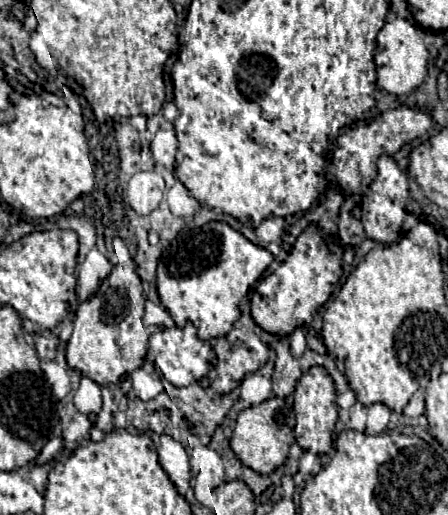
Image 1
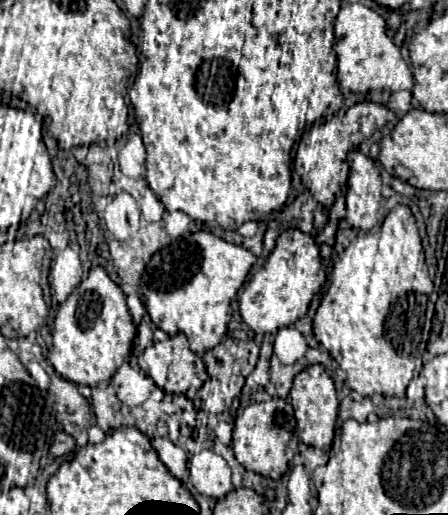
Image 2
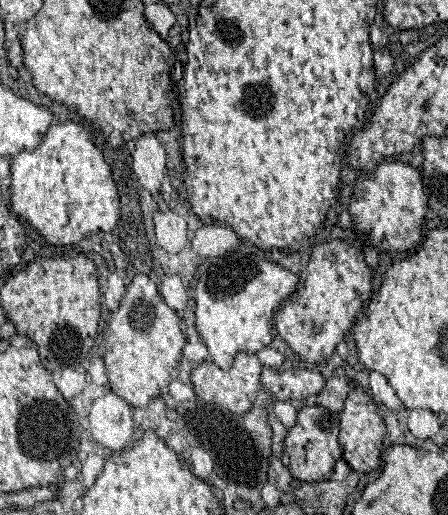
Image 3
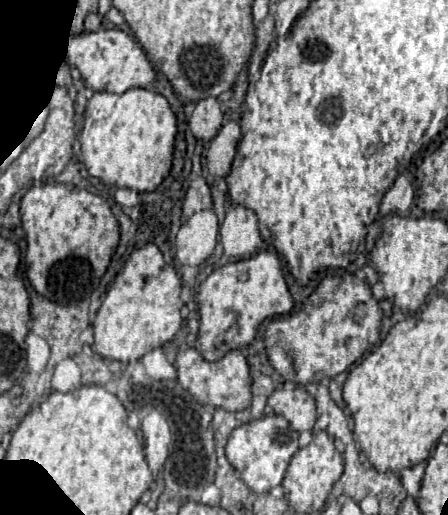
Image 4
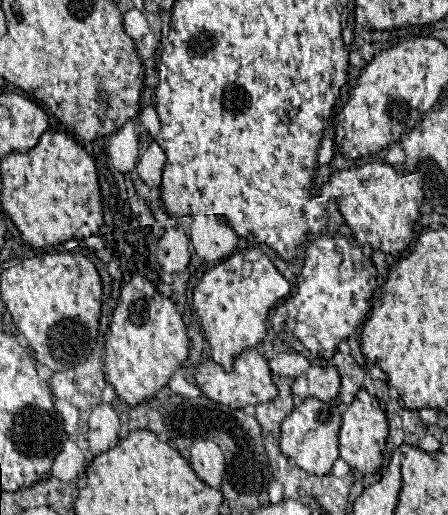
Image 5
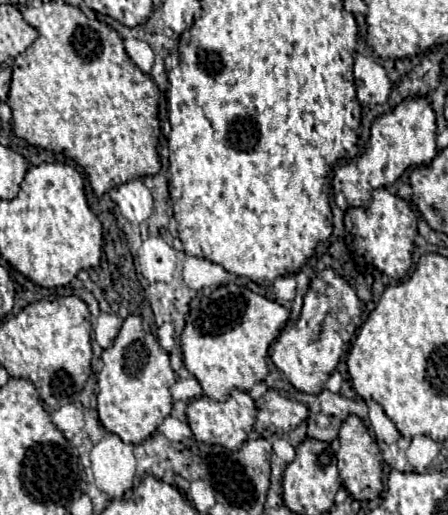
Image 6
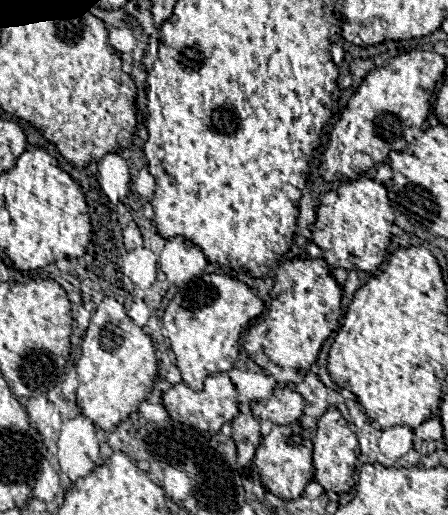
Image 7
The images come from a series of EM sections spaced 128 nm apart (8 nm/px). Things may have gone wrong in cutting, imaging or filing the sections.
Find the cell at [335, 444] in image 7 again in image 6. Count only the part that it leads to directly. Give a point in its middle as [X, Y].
[360, 461]

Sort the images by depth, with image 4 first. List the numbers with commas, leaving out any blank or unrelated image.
4, 5, 7, 3, 6, 1, 2

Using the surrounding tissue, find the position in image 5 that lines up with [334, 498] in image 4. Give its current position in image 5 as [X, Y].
[395, 449]

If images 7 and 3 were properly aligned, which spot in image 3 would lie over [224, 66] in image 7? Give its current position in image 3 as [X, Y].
[262, 43]

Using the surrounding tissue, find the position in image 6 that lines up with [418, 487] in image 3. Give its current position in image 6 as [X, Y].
[421, 511]

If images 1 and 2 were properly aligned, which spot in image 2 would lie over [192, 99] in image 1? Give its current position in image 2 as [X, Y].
[157, 108]

